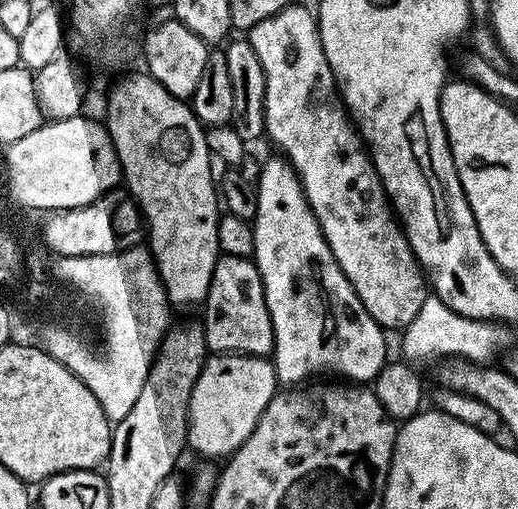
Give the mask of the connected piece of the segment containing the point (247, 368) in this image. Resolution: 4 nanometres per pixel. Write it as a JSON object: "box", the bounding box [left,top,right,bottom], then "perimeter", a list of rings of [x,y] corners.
{"box":[187,354,277,459],"perimeter":[[[215,354],[203,363],[203,370],[195,382],[191,393],[191,403],[187,409],[187,446],[197,453],[204,454],[204,459],[226,459],[239,449],[240,444],[251,435],[259,418],[265,412],[269,400],[277,392],[274,361],[263,356],[250,354]]]}

